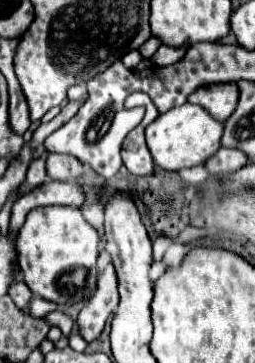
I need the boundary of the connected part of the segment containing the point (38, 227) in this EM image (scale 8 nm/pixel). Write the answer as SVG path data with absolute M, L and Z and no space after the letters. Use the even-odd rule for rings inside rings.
M46 206L34 208L16 238L18 262L22 268L24 282L28 288L44 300L56 304L74 304L84 298L86 292L96 290L96 258L98 258L98 232L84 220L82 212L74 206ZM78 268L86 270L86 284L74 286L64 284L62 276L70 274Z

